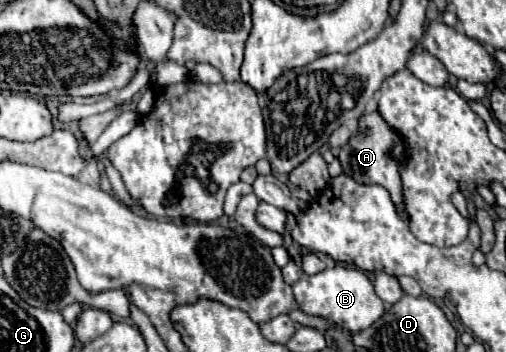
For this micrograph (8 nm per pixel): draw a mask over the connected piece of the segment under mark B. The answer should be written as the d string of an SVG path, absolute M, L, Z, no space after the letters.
M341 264L327 268L315 276L303 276L293 284L293 294L297 306L303 312L327 318L349 332L365 330L385 314L385 304L375 294L373 282L359 268L349 268Z

